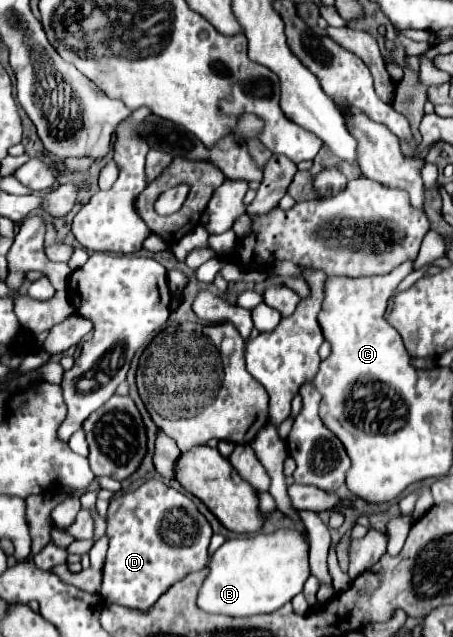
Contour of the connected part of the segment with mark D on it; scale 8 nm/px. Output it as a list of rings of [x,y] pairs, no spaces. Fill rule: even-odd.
[[[146,481],[136,491],[112,499],[106,525],[110,545],[100,589],[106,603],[148,611],[168,587],[208,565],[210,523],[192,499],[162,481]]]

